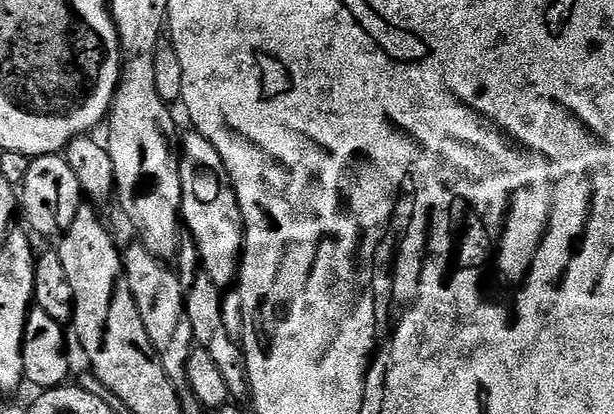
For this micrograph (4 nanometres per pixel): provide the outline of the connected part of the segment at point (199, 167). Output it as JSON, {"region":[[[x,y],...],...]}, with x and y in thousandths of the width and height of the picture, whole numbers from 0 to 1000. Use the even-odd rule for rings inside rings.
{"region":[[[311,316],[308,326],[293,348],[295,529],[300,534],[301,558],[316,572],[339,671],[345,671],[355,696],[368,700],[386,679],[397,606],[391,498],[365,391],[358,372],[352,372],[352,353],[345,353],[345,343],[339,343],[339,333],[332,333],[324,319]]]}

